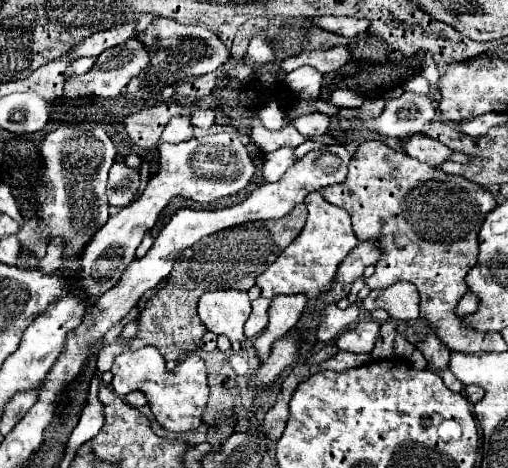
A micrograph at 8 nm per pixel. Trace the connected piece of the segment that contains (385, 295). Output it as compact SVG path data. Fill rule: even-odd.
M397 282L389 288L371 290L369 296L363 300L363 308L367 312L383 308L393 320L409 322L419 316L419 294L415 290L415 284Z

